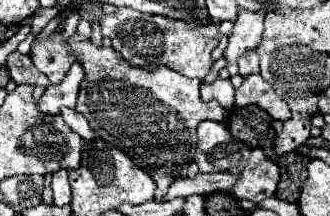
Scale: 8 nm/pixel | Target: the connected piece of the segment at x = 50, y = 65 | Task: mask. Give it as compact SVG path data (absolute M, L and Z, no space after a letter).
M62 34L48 38L40 44L34 46L32 50L32 62L34 66L44 72L52 84L58 84L62 81L62 76L66 74L68 66L72 62L82 62L86 78L80 86L80 96L78 96L78 104L76 110L82 112L86 116L86 120L90 122L90 126L94 128L94 132L98 134L98 138L102 138L104 142L116 146L118 150L122 150L126 156L130 156L132 160L138 158L138 164L142 166L142 170L146 170L152 180L156 182L156 200L164 200L170 184L178 178L184 178L184 168L190 166L192 160L192 150L196 148L196 126L202 120L224 120L224 110L218 102L202 102L200 98L200 80L194 78L186 78L170 68L156 68L154 72L146 72L142 68L134 68L130 66L114 48L96 48L88 38L82 36L74 36L70 42L62 40Z

